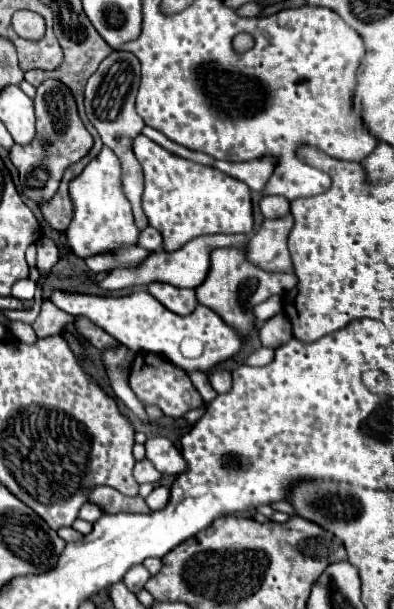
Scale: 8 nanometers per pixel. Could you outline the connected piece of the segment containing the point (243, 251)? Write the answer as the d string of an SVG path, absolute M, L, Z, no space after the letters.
M217 248L211 252L211 270L205 282L195 290L201 304L209 306L213 312L217 312L227 324L231 324L239 336L245 336L255 320L251 316L251 308L263 300L267 300L271 294L283 294L297 286L295 274L285 272L265 272L263 268L257 268L247 260L247 248Z

